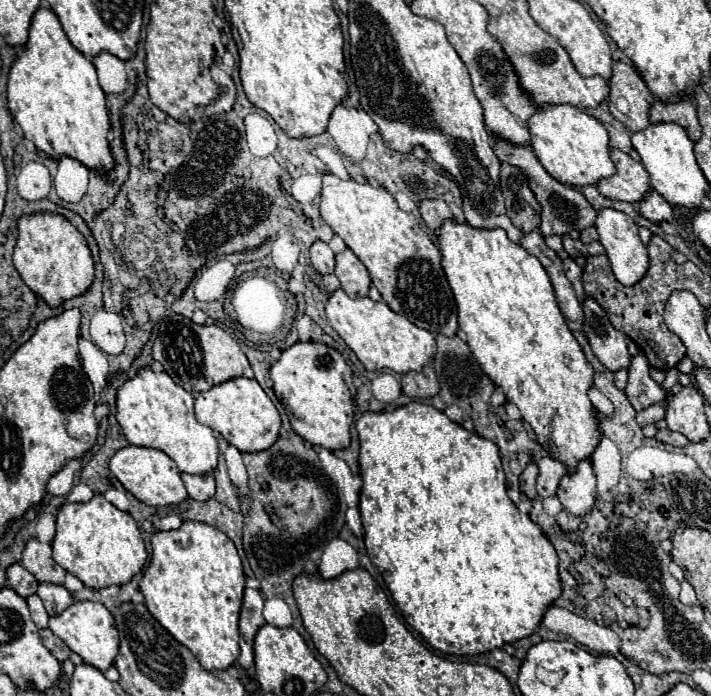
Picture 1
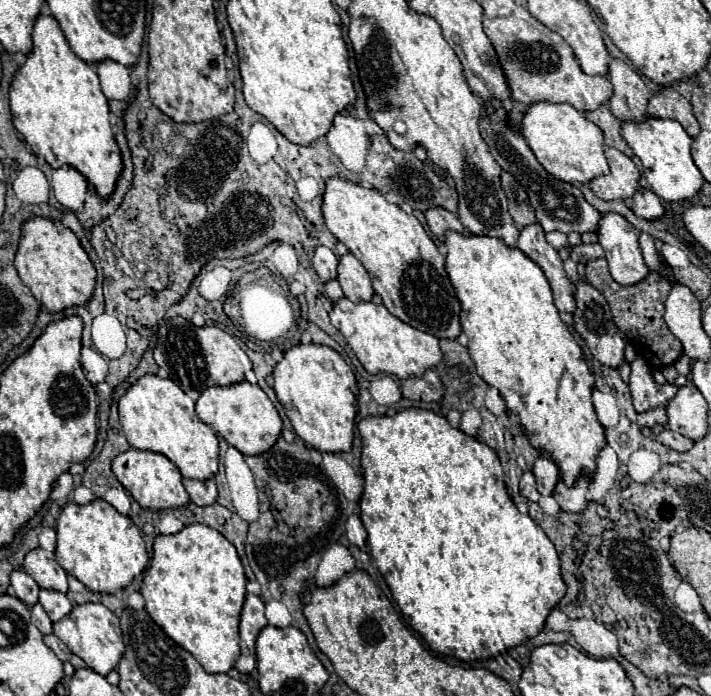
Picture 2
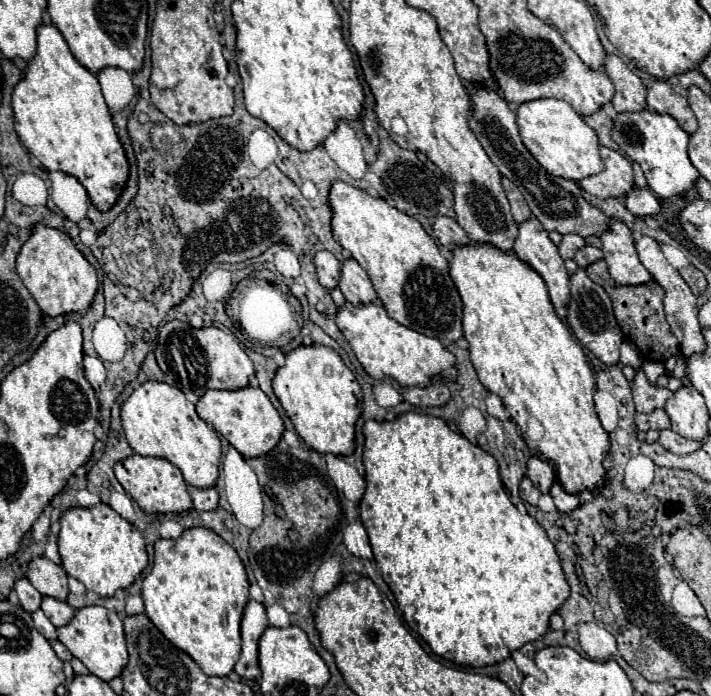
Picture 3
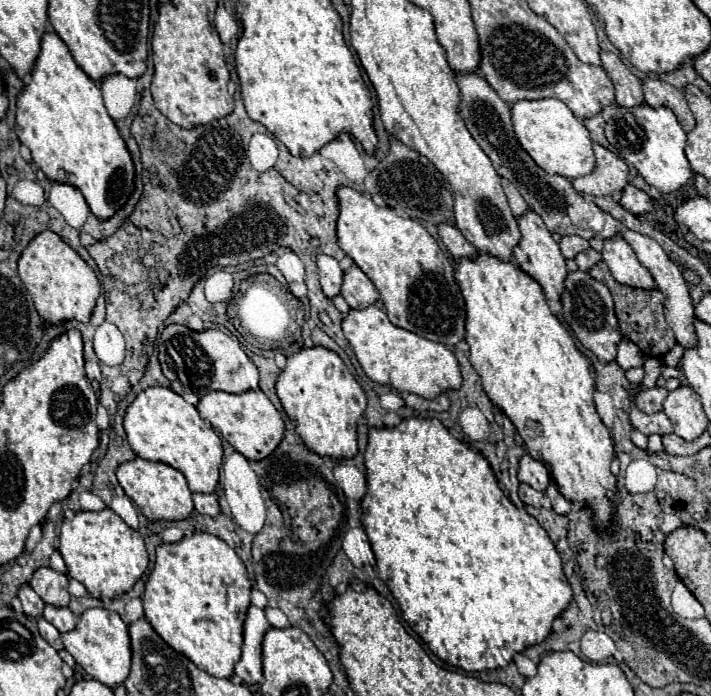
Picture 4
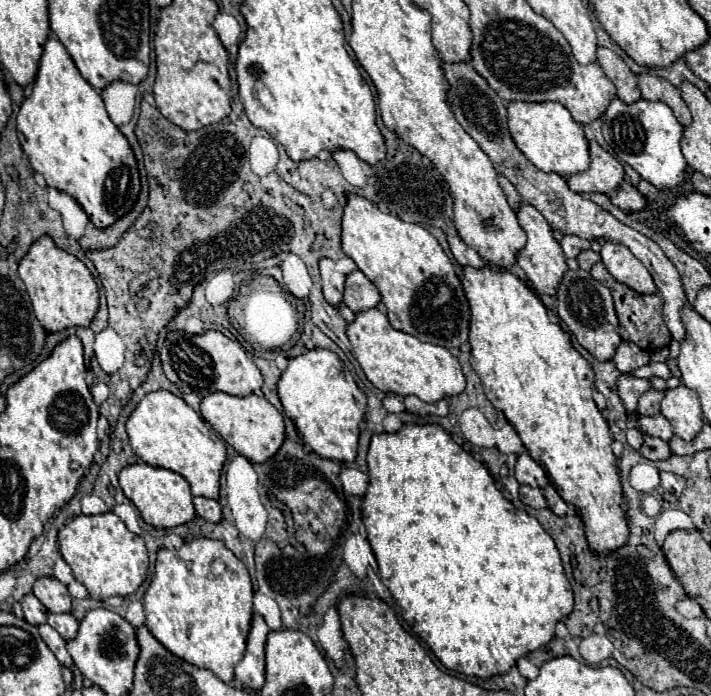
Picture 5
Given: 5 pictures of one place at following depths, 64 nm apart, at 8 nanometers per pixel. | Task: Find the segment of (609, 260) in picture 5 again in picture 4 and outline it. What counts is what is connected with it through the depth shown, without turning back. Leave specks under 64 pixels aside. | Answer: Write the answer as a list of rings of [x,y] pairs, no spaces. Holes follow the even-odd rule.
[[[612,238],[604,240],[602,248],[602,258],[606,266],[610,268],[612,276],[626,286],[632,288],[642,288],[642,290],[654,290],[656,284],[650,276],[650,272],[638,262],[634,250],[626,244],[624,238]]]

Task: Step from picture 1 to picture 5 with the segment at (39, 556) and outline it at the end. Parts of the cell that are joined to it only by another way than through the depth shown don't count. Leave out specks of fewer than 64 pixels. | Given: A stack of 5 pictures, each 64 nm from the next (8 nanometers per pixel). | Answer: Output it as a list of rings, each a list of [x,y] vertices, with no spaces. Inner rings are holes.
[[[40,578],[34,584],[34,596],[50,614],[66,614],[72,610],[72,598],[64,584],[56,578]]]

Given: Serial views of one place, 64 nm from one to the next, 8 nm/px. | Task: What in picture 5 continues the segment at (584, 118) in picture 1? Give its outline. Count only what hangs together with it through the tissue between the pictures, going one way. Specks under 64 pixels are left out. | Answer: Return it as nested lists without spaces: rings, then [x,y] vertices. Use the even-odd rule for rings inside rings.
[[[510,102],[508,104],[508,130],[512,134],[518,150],[542,172],[556,172],[560,176],[570,176],[584,172],[590,164],[588,140],[574,122],[570,112],[556,102]]]

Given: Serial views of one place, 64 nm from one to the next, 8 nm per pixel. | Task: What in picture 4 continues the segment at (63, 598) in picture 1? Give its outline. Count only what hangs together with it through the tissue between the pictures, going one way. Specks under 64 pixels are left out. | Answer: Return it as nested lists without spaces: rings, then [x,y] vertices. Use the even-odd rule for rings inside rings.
[[[54,606],[44,608],[44,618],[52,626],[56,626],[60,634],[72,632],[72,628],[76,628],[76,622],[78,622],[78,618],[70,612],[70,608],[54,608]]]

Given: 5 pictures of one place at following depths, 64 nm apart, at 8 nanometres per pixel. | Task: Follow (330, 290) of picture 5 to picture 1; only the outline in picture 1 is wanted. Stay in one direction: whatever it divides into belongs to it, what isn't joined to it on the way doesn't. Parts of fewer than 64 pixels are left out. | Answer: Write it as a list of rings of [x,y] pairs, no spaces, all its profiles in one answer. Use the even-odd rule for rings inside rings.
[[[314,242],[310,248],[310,258],[312,258],[312,266],[316,268],[318,274],[330,274],[334,272],[334,252],[330,250],[330,246],[326,242]]]

